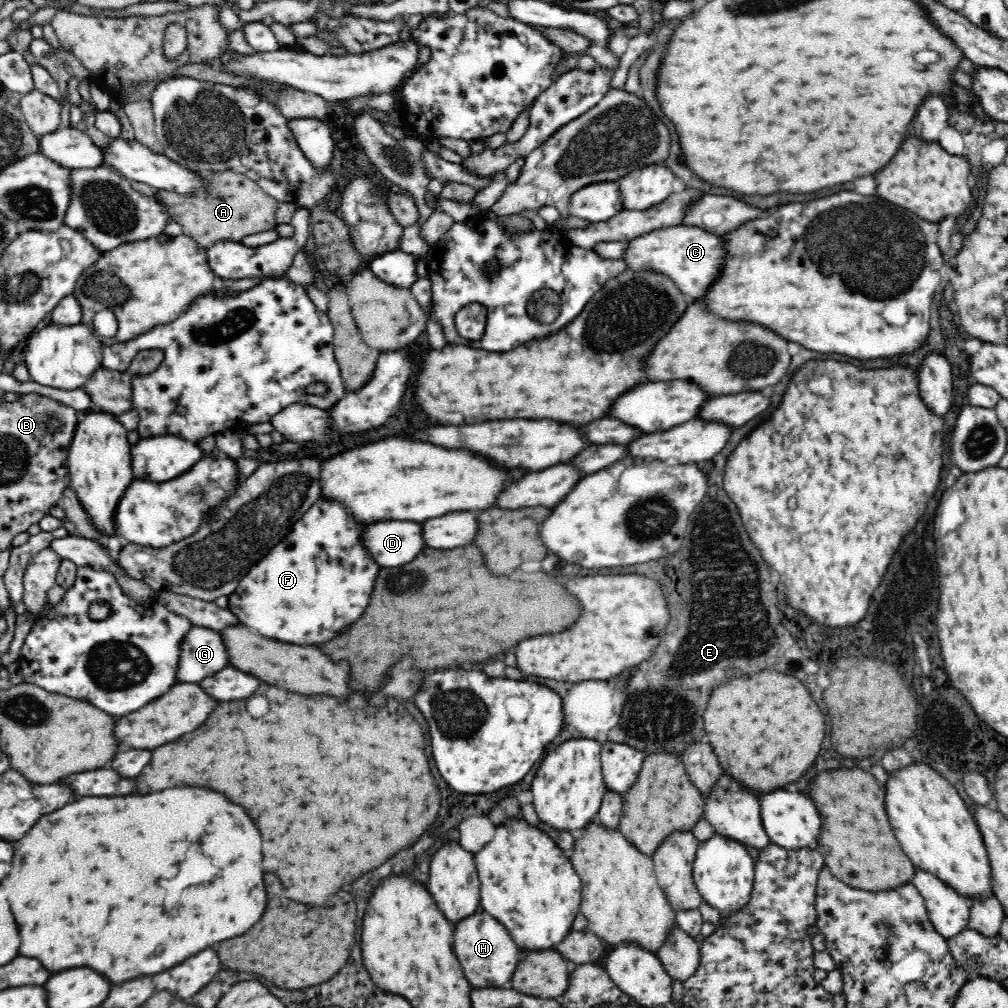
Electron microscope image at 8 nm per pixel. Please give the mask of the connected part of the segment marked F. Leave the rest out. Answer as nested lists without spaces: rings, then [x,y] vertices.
[[[322,496],[301,515],[284,540],[272,547],[260,563],[256,563],[240,580],[236,592],[229,595],[228,608],[236,616],[240,616],[240,620],[249,629],[258,630],[260,634],[276,638],[280,642],[318,647],[328,640],[334,640],[366,612],[376,578],[382,570],[378,561],[372,558],[370,549],[364,545],[366,526],[368,524],[354,518],[352,510],[348,510],[334,498]]]

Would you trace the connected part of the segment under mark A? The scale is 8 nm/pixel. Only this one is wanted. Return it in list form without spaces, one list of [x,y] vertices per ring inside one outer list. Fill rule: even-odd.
[[[203,172],[204,181],[208,185],[208,193],[204,197],[188,197],[178,193],[159,191],[159,196],[169,208],[172,220],[182,227],[184,236],[195,240],[198,246],[210,248],[216,242],[241,242],[242,238],[262,232],[276,231],[275,218],[279,200],[268,195],[253,180],[237,172]]]

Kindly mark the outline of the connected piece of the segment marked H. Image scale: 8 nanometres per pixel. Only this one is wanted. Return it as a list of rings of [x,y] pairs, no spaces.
[[[480,910],[480,914],[468,916],[454,934],[454,955],[459,960],[466,980],[473,989],[506,988],[520,962],[520,950],[493,916]]]

